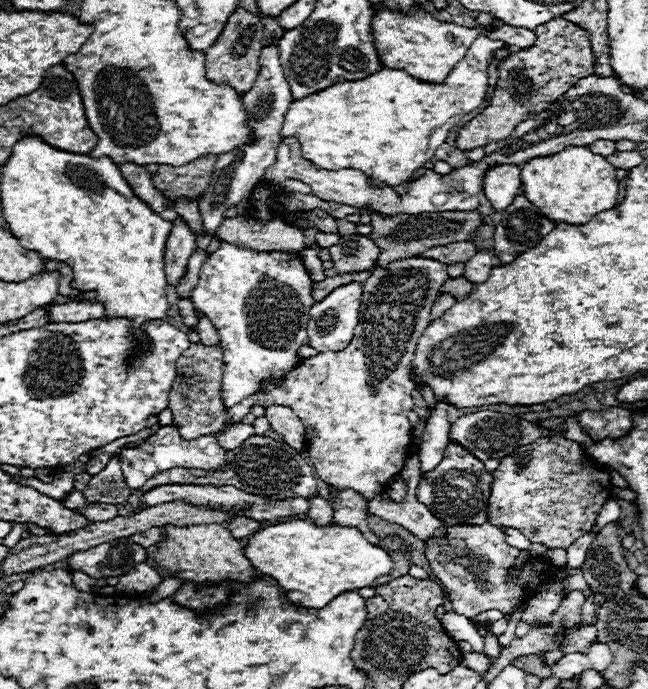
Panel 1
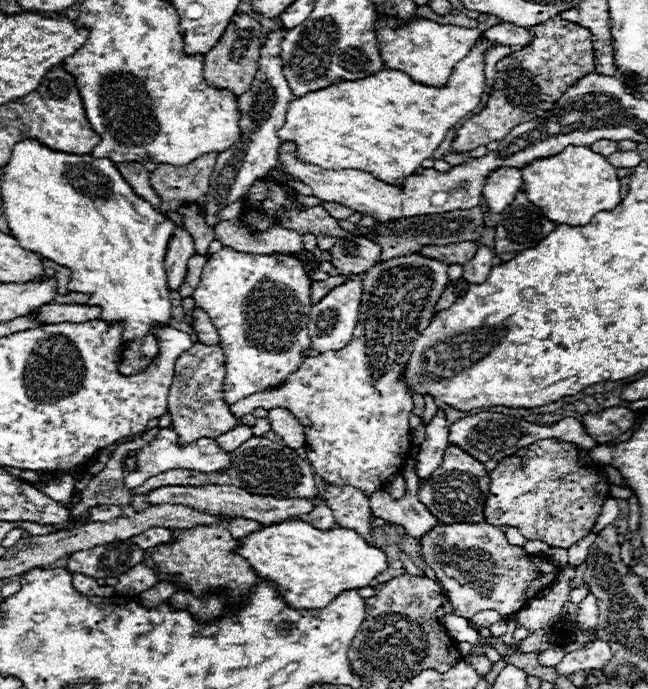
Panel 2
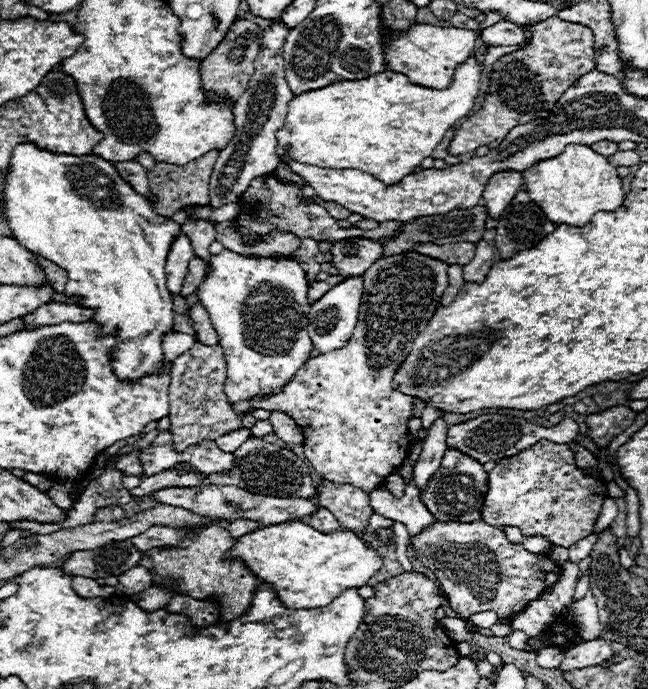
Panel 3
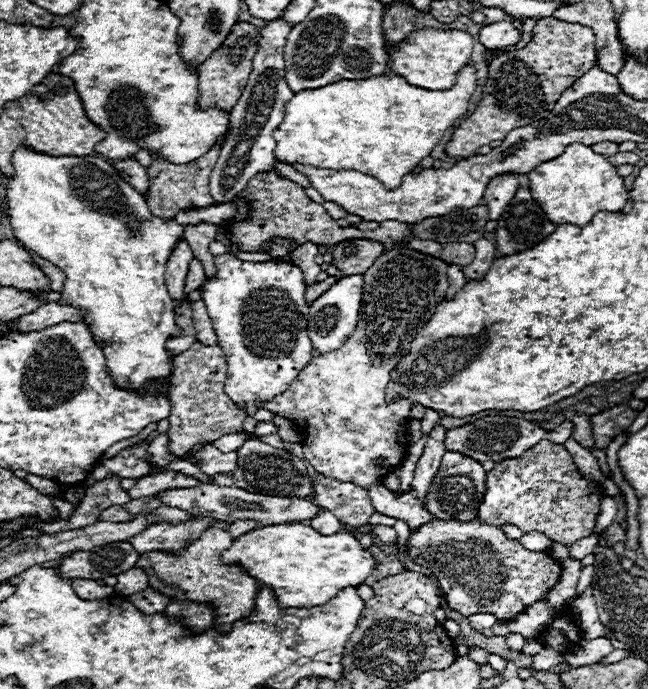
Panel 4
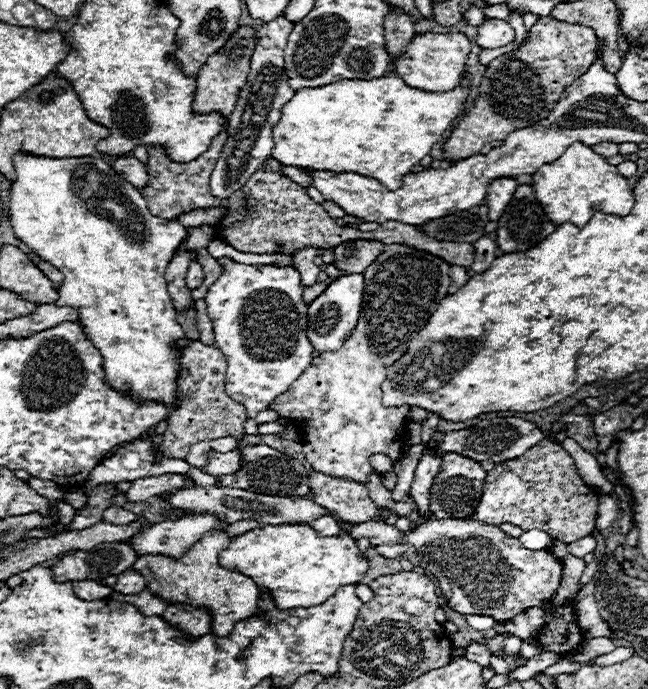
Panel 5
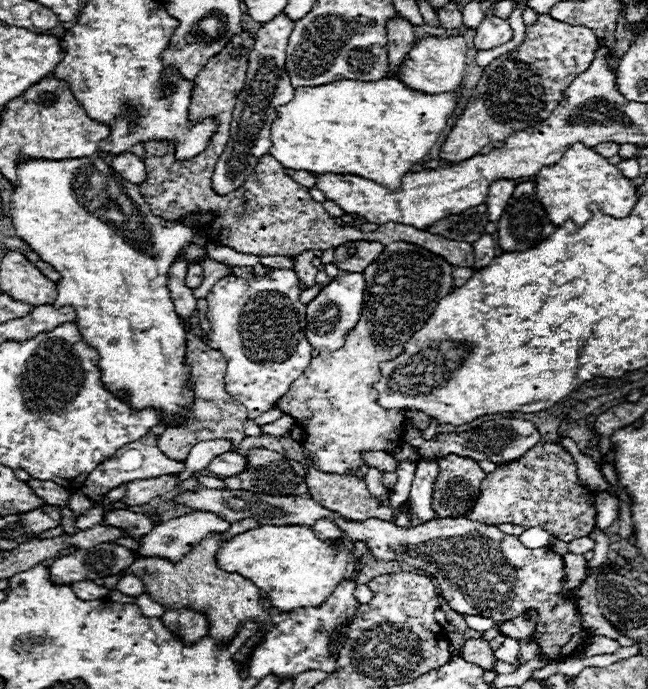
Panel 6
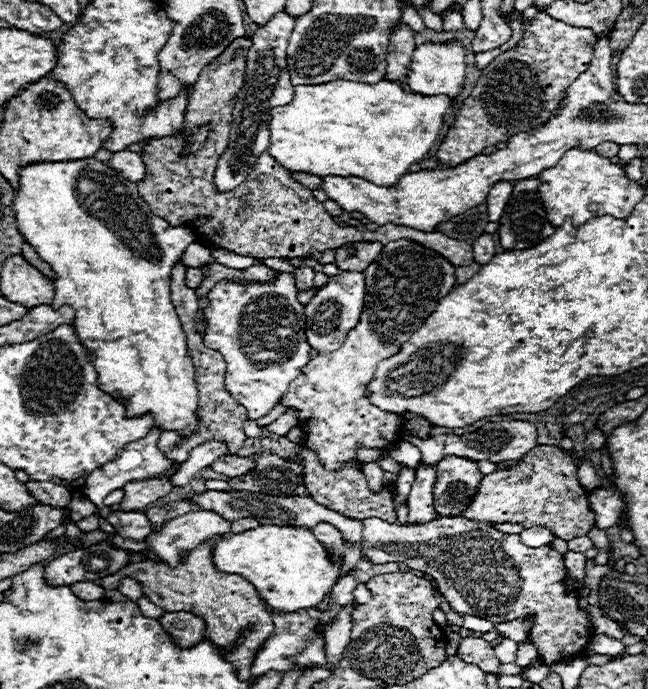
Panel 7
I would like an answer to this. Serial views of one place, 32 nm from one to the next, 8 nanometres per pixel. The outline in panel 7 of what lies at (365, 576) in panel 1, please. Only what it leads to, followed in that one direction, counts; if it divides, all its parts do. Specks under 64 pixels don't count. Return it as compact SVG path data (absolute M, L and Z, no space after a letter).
M270 526L220 536L212 550L212 562L220 572L238 574L258 590L262 602L276 612L296 612L318 606L340 578L340 564L332 566L324 546L306 528Z

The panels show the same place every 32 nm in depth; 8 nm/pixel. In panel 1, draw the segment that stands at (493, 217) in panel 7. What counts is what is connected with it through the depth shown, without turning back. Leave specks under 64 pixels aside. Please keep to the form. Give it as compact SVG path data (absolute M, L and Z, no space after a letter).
M496 166L488 170L488 176L484 176L484 196L490 200L496 212L502 212L506 206L512 204L516 194L522 192L520 186L520 166Z

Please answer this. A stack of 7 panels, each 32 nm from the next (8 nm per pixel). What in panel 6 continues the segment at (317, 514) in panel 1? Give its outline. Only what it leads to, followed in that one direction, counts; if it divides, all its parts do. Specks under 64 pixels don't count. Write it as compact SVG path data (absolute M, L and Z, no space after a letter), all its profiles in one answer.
M320 520L316 526L312 526L312 530L320 540L330 540L330 542L342 542L344 540L344 534L340 532L340 528L336 528L330 520Z

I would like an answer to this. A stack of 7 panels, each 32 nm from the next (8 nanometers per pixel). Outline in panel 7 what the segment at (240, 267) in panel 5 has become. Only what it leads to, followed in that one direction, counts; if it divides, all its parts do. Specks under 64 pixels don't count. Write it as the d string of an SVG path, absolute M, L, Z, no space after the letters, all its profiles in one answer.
M280 274L276 278L276 284L252 284L252 286L242 286L234 284L230 280L220 280L212 290L210 290L210 308L204 310L206 314L206 330L204 330L204 344L208 348L218 350L224 360L226 360L226 390L232 394L236 402L240 402L248 410L250 420L258 420L266 416L288 392L288 384L302 372L302 368L308 364L310 356L308 352L312 350L310 344L306 342L304 336L304 306L296 300L296 284L294 276L290 274Z

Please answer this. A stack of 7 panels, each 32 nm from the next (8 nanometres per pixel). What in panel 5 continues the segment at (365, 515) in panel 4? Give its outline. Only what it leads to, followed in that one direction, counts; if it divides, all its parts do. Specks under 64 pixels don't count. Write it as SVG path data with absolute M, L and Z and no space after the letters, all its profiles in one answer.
M312 470L310 474L310 494L316 504L324 504L332 514L350 524L362 524L370 518L390 518L390 510L380 510L368 496L364 484L350 478L336 478Z

